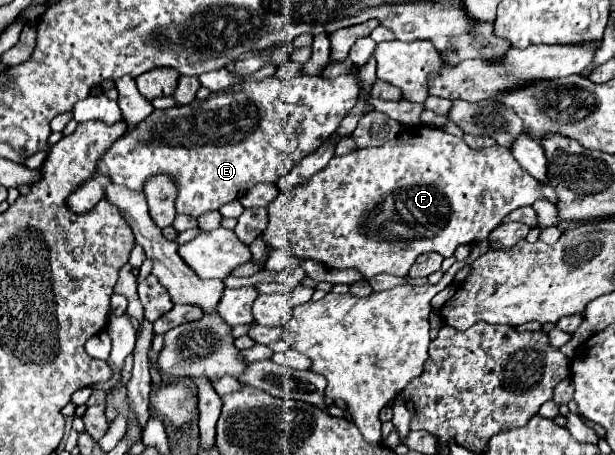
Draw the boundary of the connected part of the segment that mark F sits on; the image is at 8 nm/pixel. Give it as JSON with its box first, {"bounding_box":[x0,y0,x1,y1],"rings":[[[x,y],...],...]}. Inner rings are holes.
{"bounding_box":[262,125,556,279],"rings":[[[412,125],[380,147],[332,157],[326,169],[312,175],[304,185],[280,193],[268,205],[270,223],[262,235],[270,247],[284,249],[302,259],[314,259],[334,269],[356,269],[364,279],[380,273],[406,277],[418,255],[436,251],[442,257],[452,257],[456,247],[484,241],[508,213],[532,205],[540,197],[556,203],[554,189],[540,185],[540,181],[524,171],[514,161],[510,149],[500,145],[470,149],[462,137],[454,137],[444,129]]]}

